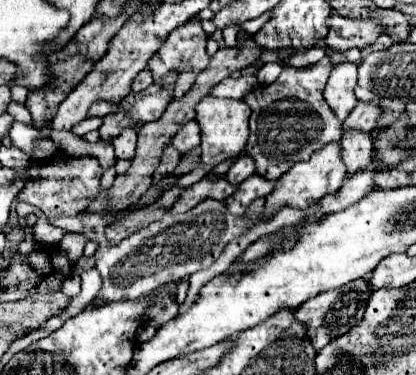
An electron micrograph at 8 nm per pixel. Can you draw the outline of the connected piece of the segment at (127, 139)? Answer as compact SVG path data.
M132 128L124 130L118 138L112 140L112 146L114 146L118 158L132 160L134 158L134 150L136 150L136 130L132 130Z

